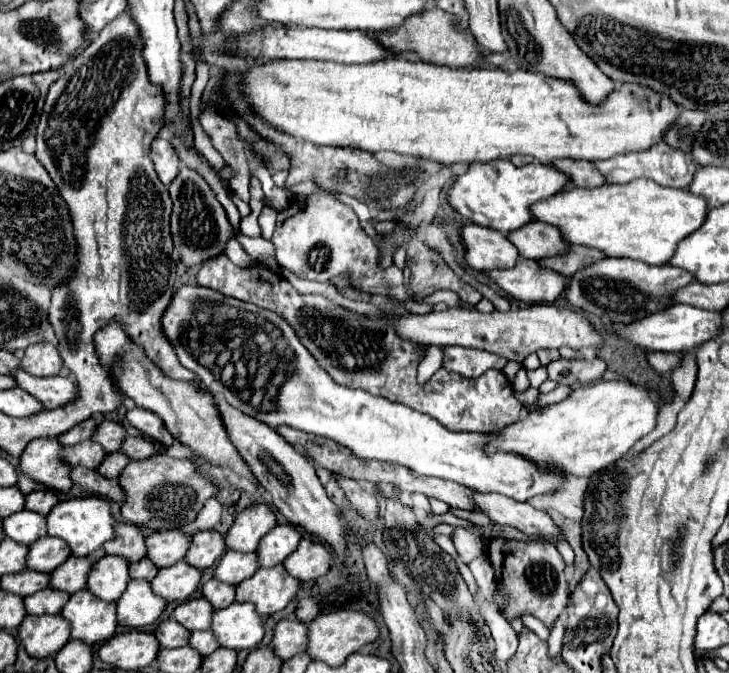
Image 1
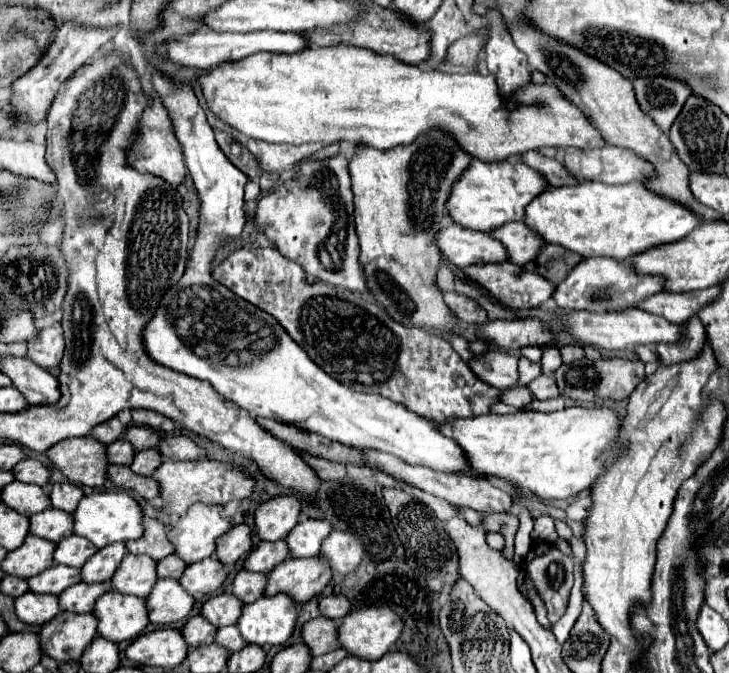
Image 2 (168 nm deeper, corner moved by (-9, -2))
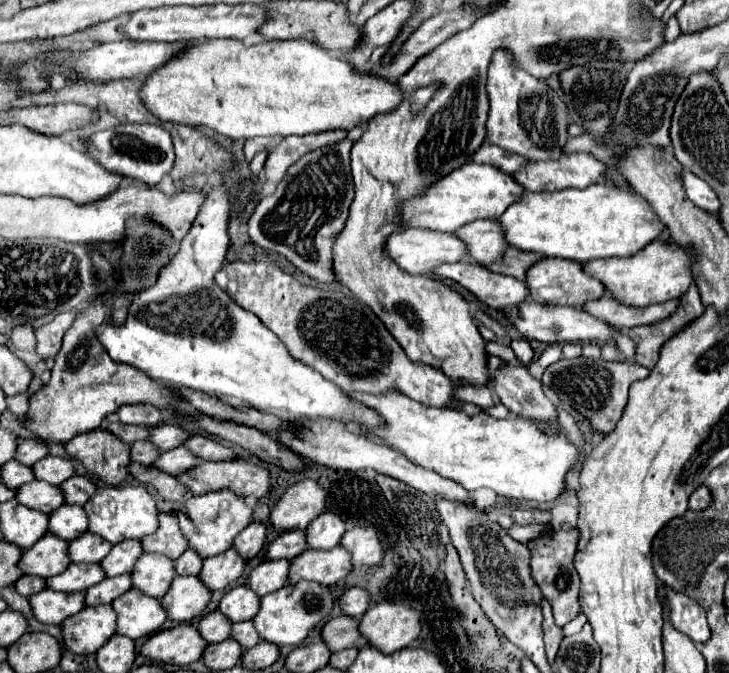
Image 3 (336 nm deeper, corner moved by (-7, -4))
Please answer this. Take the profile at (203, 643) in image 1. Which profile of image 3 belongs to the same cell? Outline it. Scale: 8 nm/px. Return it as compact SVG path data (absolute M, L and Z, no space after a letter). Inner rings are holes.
M252 620L236 622L236 624L232 626L232 638L238 640L244 650L248 650L248 648L252 648L252 646L256 646L256 644L260 642L260 636L258 636Z

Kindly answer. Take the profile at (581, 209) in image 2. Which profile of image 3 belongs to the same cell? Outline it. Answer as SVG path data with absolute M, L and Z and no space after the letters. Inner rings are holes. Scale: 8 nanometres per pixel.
M590 184L584 190L566 188L556 192L524 192L522 198L510 204L498 218L498 224L502 226L508 246L576 262L630 256L666 230L640 194L608 184Z

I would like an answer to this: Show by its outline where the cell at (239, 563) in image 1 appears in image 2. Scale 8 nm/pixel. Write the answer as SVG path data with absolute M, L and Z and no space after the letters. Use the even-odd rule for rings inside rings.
M278 540L278 542L260 542L246 556L244 570L268 574L276 564L280 564L286 558L288 558L288 552L286 552L286 542L284 540Z

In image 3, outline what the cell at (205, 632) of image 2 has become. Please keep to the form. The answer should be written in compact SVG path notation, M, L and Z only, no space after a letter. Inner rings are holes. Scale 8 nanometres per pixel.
M216 610L216 612L210 612L208 616L204 616L200 620L198 630L208 642L224 642L230 636L232 622L222 612Z

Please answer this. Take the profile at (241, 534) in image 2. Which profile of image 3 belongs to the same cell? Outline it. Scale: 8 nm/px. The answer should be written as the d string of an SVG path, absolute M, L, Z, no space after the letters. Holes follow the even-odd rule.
M254 520L248 528L244 528L244 532L240 532L240 536L236 536L236 544L234 548L244 556L244 558L254 558L266 542L266 524Z

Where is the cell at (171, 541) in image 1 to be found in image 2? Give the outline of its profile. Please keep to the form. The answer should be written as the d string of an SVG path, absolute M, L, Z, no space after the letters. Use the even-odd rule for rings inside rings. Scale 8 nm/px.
M194 504L190 506L190 510L168 530L168 540L174 546L174 554L178 554L180 560L184 560L186 564L194 564L200 562L208 556L214 554L216 548L216 538L222 536L224 532L228 532L232 528L230 520L220 516L220 506L202 506L202 504Z

